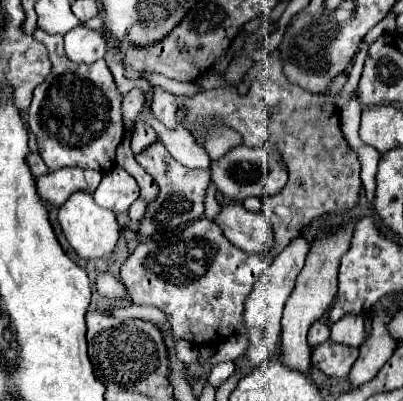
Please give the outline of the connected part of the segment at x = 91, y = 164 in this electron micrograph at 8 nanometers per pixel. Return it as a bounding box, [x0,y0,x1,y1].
[28,28,124,172]

